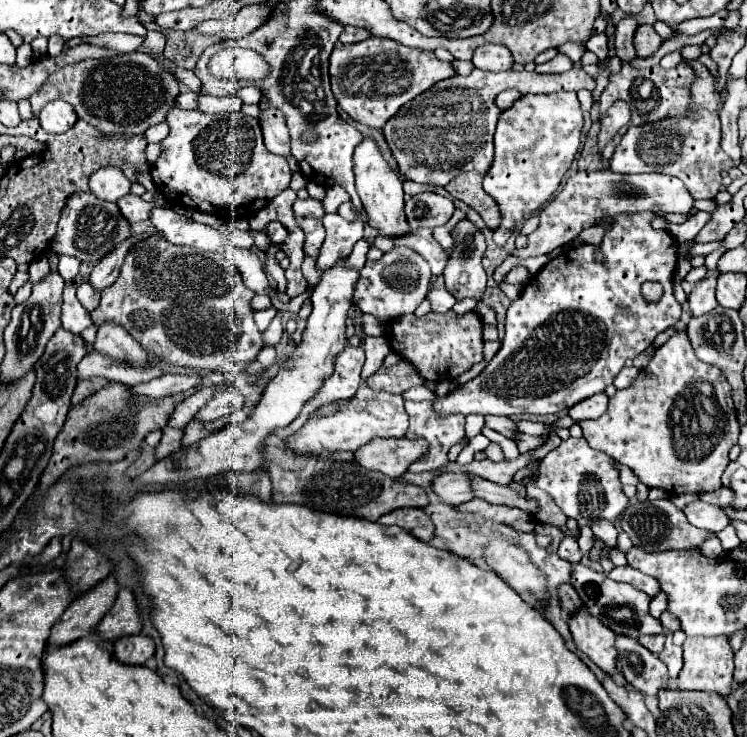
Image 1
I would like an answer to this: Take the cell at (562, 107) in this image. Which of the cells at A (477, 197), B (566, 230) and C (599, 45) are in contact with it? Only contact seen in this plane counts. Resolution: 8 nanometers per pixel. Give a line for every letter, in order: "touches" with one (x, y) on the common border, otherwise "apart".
A: touches (494, 200)
B: touches (553, 195)
C: apart

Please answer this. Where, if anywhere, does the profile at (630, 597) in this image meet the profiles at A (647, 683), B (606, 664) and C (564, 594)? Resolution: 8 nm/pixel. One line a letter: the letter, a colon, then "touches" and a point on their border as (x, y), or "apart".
A: touches (627, 635)
B: touches (598, 619)
C: touches (576, 591)

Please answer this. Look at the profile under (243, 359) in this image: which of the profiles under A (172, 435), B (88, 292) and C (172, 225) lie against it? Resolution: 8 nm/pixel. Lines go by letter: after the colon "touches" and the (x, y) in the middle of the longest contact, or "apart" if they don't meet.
A: apart
B: touches (98, 303)
C: touches (176, 244)

